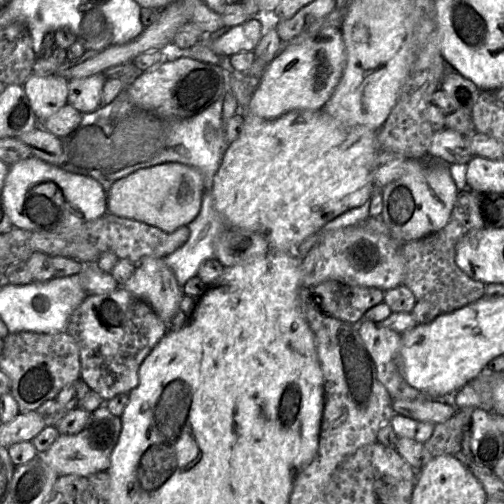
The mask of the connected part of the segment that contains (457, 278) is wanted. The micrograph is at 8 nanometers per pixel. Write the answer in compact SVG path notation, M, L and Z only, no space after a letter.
M451 218L441 230L416 241L405 242L402 247L406 264L403 284L413 292L417 301L429 301L441 313L453 312L484 297L486 284L468 276L455 261L456 245L466 232L465 227Z

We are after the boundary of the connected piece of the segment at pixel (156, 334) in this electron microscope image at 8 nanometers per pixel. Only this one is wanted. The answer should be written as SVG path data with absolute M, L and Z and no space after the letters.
M119 287L110 293L88 295L69 318L66 332L79 346L80 378L106 403L137 386L141 363L168 329L147 302Z

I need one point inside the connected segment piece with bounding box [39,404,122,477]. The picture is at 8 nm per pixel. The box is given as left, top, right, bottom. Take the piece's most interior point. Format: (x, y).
(87, 452)

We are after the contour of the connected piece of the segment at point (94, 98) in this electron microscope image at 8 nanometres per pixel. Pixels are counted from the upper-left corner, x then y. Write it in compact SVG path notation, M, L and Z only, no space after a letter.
M103 73L68 80L67 103L81 114L97 110L101 107L102 90L106 80Z

